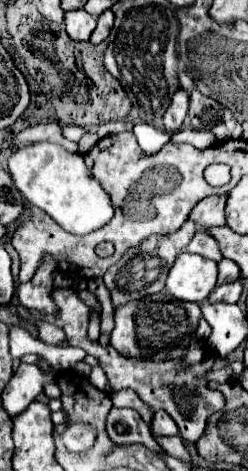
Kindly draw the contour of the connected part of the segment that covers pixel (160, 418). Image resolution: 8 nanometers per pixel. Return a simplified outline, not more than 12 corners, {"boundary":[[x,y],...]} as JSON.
{"boundary":[[163,409],[153,417],[153,431],[177,435],[179,427]]}

